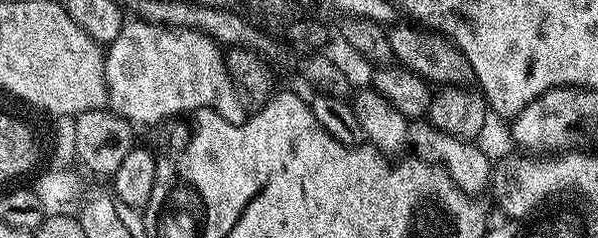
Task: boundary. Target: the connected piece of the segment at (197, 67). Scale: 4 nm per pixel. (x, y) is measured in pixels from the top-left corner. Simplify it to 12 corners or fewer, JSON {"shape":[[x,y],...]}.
{"shape":[[128,20],[107,105],[136,126],[211,109],[246,121],[219,42]]}

